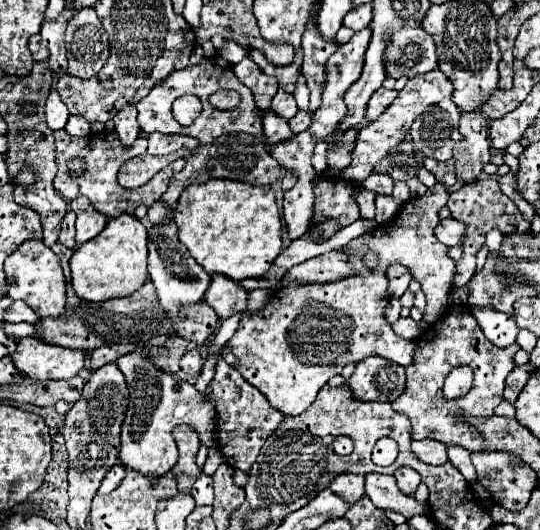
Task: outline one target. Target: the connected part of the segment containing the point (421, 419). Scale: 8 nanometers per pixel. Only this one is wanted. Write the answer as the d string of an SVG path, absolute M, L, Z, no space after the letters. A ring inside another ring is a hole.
M449 305L447 311L433 325L429 325L429 329L417 339L413 363L405 367L405 373L407 373L405 391L391 405L395 411L405 413L411 419L413 439L435 439L445 445L461 445L467 451L479 451L481 437L477 435L477 431L473 431L473 427L459 423L453 417L453 411L457 409L467 411L469 417L493 415L493 409L503 401L505 379L515 367L513 355L517 351L519 351L519 345L501 349L489 343L467 305ZM461 365L467 365L473 369L475 373L473 387L467 395L447 401L443 399L443 381L451 369Z

